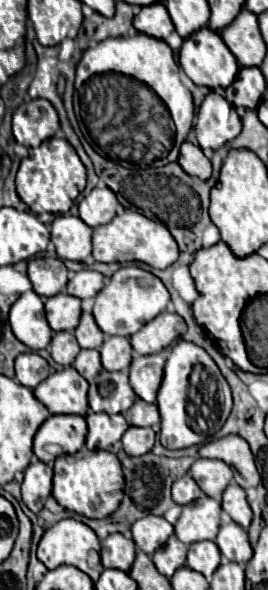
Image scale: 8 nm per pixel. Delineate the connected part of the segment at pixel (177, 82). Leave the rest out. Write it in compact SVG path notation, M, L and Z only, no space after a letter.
M137 34L135 38L129 38L129 36L107 38L83 52L83 58L77 65L77 82L75 84L81 84L81 80L87 80L89 76L106 72L117 72L149 86L164 102L175 124L175 142L171 152L165 158L155 160L151 166L158 168L169 162L177 162L181 144L187 140L187 134L193 130L195 106L193 106L191 92L185 88L185 84L181 80L181 70L173 58L169 44L163 40L157 40L153 36L145 36L145 34Z

